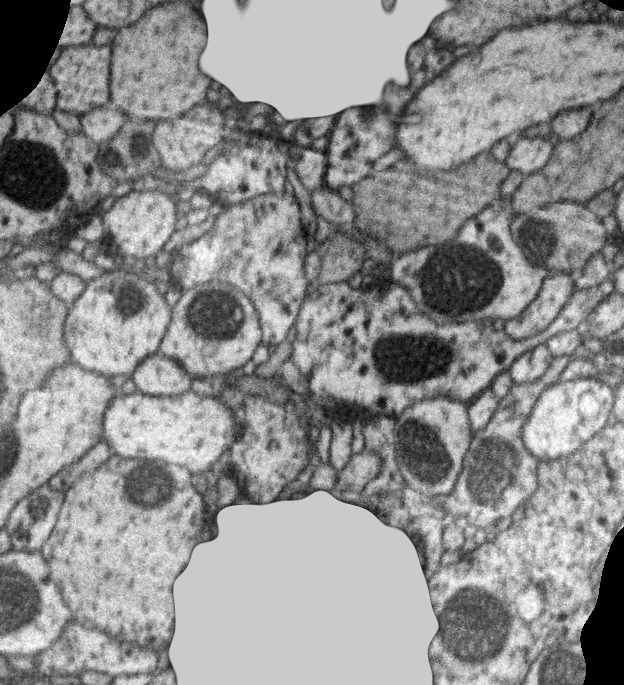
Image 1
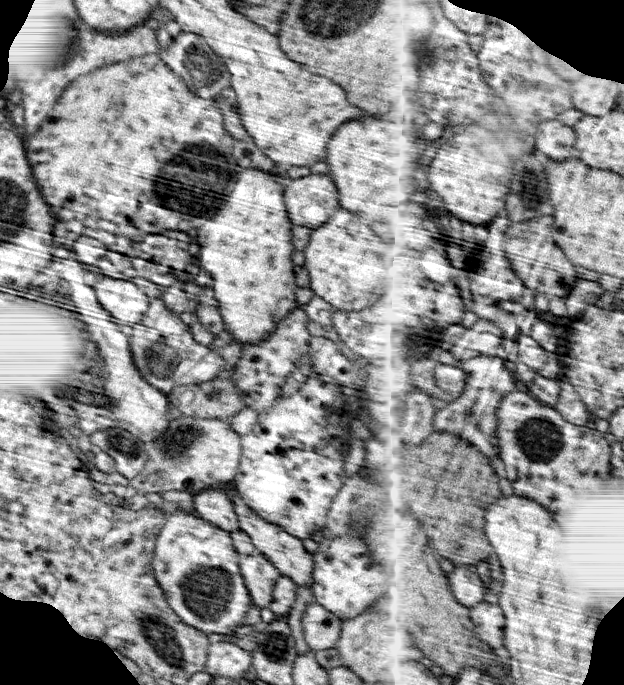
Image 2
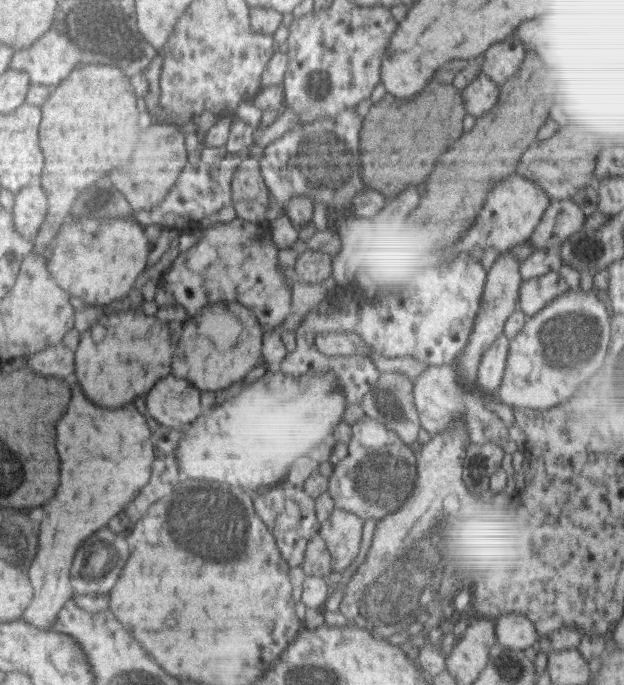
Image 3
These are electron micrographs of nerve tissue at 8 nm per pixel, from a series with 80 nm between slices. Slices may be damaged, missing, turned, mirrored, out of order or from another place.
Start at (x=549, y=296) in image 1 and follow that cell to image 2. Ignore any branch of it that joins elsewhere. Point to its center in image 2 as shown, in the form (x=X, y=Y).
(x=286, y=553)

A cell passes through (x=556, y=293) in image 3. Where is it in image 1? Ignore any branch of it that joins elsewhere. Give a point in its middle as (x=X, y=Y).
(x=532, y=366)

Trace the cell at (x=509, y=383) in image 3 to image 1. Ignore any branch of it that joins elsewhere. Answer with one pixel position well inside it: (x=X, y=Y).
(x=567, y=416)

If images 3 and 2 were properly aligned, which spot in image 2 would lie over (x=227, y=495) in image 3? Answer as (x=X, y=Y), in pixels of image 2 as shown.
(x=209, y=212)

